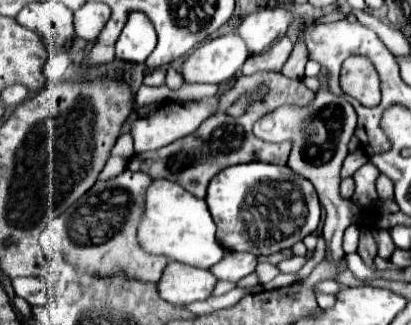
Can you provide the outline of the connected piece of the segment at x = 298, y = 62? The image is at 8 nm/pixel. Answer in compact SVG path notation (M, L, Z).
M295 44L293 54L289 56L283 74L289 78L303 78L303 70L305 70L305 62L307 62L307 50L303 48L303 44Z

